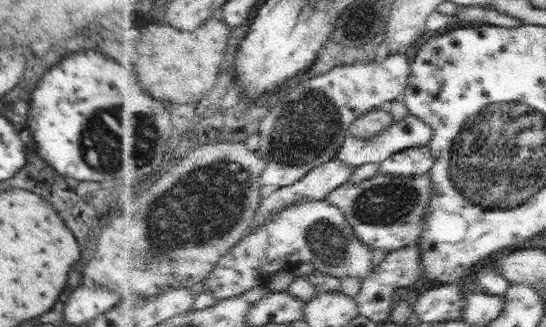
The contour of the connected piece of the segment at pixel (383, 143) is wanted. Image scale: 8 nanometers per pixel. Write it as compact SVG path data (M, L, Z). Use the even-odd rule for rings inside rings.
M412 114L405 120L395 121L392 127L374 138L364 139L350 134L338 158L352 164L354 168L369 163L382 164L406 148L430 146L432 139L432 125Z

